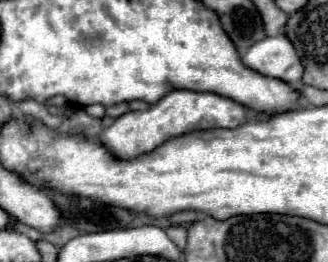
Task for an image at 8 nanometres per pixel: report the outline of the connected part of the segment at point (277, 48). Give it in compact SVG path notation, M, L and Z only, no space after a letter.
M283 34L271 38L265 36L257 44L253 44L243 56L243 64L263 76L283 80L291 86L299 84L303 74L299 56L293 44Z

